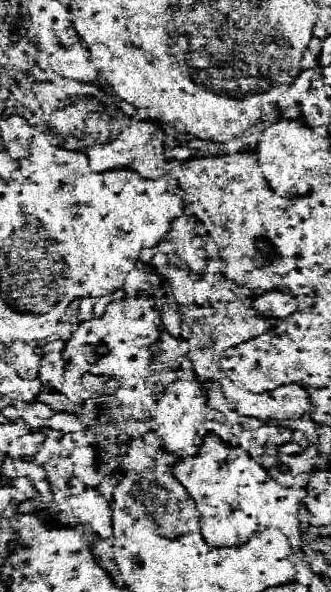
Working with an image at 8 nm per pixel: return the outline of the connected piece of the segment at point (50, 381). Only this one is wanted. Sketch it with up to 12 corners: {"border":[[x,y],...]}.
{"border":[[53,337],[39,357],[39,381],[61,385],[67,363],[65,339]]}

